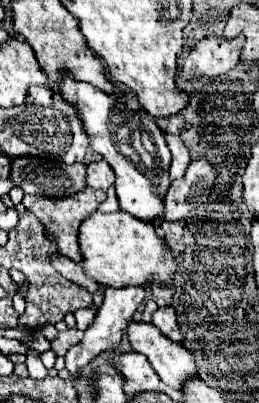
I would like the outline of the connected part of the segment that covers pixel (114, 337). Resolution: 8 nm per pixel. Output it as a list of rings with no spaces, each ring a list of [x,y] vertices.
[[[125,286],[125,288],[119,288],[119,290],[105,290],[103,304],[97,308],[93,322],[85,330],[83,342],[79,342],[77,346],[71,346],[67,350],[67,354],[65,354],[65,368],[69,370],[69,374],[73,378],[77,378],[81,368],[87,366],[93,358],[97,358],[103,352],[111,352],[111,350],[115,350],[119,346],[119,342],[121,342],[123,334],[127,332],[127,326],[133,320],[133,316],[137,312],[139,304],[143,302],[143,298],[145,298],[143,286]]]

